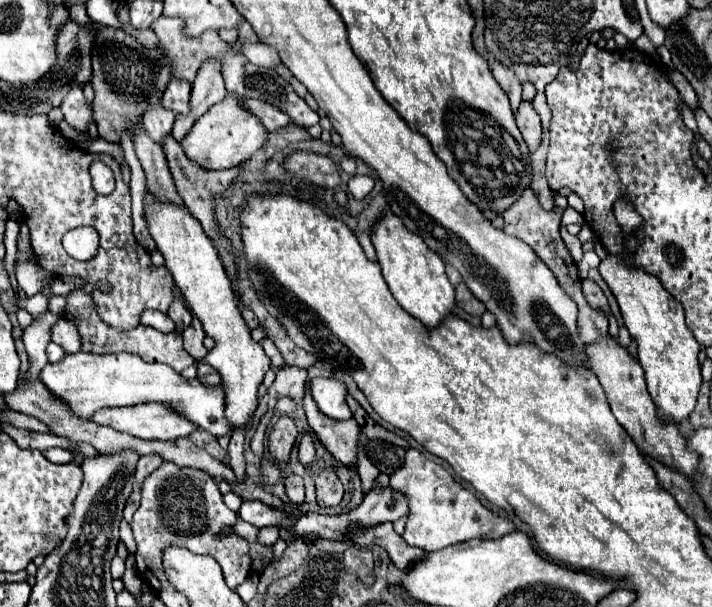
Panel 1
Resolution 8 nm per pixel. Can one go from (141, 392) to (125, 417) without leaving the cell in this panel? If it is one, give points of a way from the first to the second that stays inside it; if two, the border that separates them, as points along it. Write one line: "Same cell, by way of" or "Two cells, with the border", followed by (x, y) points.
Two cells, with the border (92, 419), (93, 413), (98, 412), (102, 408), (163, 403), (165, 406), (172, 407), (173, 411), (177, 411), (185, 419), (197, 424), (198, 428)

